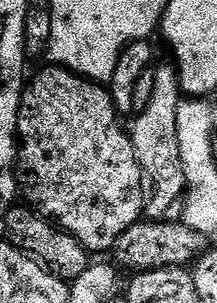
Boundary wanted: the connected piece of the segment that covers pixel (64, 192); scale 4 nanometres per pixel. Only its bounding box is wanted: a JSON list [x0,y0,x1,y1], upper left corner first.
[17,66,145,253]

